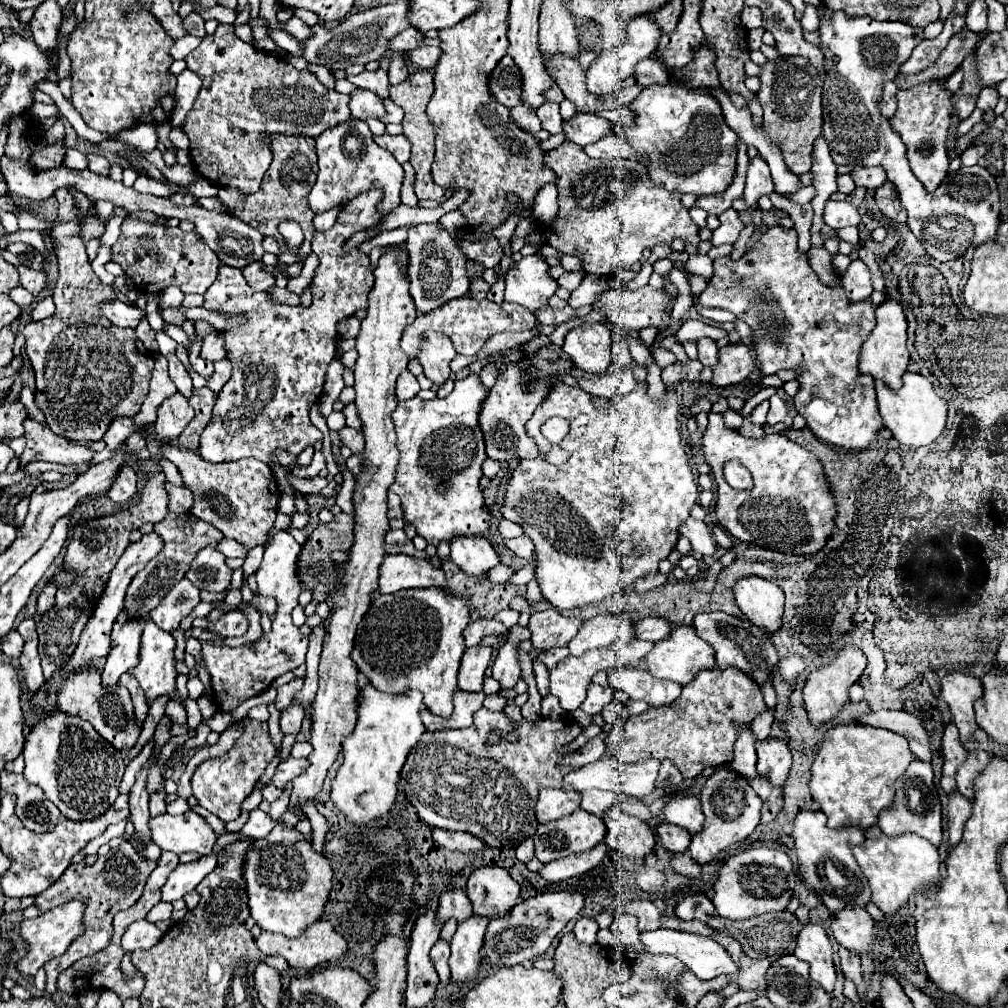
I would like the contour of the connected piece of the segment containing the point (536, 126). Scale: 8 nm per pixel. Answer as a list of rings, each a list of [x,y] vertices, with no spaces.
[[[517,105],[515,109],[511,109],[511,119],[519,127],[523,127],[523,129],[527,129],[531,133],[537,133],[541,129],[541,121],[539,121],[535,109],[527,109],[527,105]]]

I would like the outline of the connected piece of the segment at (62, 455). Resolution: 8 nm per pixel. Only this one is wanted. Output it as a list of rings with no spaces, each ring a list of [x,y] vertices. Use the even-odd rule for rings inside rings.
[[[25,419],[25,439],[27,447],[19,457],[19,463],[31,463],[31,461],[49,461],[49,463],[61,463],[61,465],[73,465],[75,473],[85,473],[91,465],[91,459],[95,455],[93,449],[81,443],[69,443],[63,441],[63,437],[51,433],[49,427],[41,425],[35,419]]]

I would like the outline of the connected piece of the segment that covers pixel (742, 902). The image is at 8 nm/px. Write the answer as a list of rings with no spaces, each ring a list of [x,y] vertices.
[[[753,847],[725,861],[725,865],[719,871],[719,879],[713,885],[713,905],[725,919],[751,919],[763,913],[779,913],[787,909],[795,883],[797,875],[785,851]]]

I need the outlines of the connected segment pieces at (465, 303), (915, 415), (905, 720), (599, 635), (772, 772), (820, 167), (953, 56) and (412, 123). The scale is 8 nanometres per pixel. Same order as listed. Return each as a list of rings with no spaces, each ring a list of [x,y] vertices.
[[[459,297],[431,313],[425,313],[425,315],[419,313],[417,319],[405,329],[403,339],[401,339],[401,349],[409,355],[409,359],[415,359],[419,355],[419,349],[423,347],[425,331],[443,331],[445,335],[449,335],[453,339],[457,353],[461,353],[465,357],[473,357],[481,351],[481,347],[489,341],[491,335],[505,333],[505,331],[525,331],[525,329],[533,329],[533,327],[535,327],[535,315],[529,309],[523,309],[521,305],[513,305],[507,301],[503,301],[499,305],[489,299],[475,301],[469,297]]]
[[[905,373],[901,389],[897,391],[887,389],[883,381],[875,381],[875,389],[877,389],[877,403],[883,423],[899,443],[909,447],[921,447],[933,443],[943,433],[947,423],[949,403],[935,393],[933,383],[927,377],[919,373]]]
[[[875,711],[875,713],[859,717],[859,723],[871,725],[871,727],[883,727],[887,731],[899,733],[909,741],[911,753],[919,761],[931,761],[933,759],[929,733],[923,727],[921,719],[913,713],[907,713],[907,711]]]
[[[627,613],[621,615],[599,615],[591,617],[583,623],[581,631],[573,637],[569,643],[571,655],[583,655],[591,649],[601,649],[611,645],[613,641],[633,641],[635,631],[633,631],[633,621]]]
[[[765,739],[755,743],[757,749],[757,773],[761,777],[767,777],[771,785],[783,787],[789,771],[791,771],[791,753],[787,745],[779,739]]]
[[[819,135],[819,141],[815,141],[811,157],[813,157],[811,171],[815,175],[813,185],[817,189],[815,197],[811,199],[811,205],[813,205],[813,213],[819,215],[819,213],[823,213],[825,203],[829,201],[829,197],[837,191],[837,183],[835,183],[835,179],[837,179],[837,173],[835,173],[837,165],[833,163],[833,159],[829,155],[829,145],[827,145],[823,135]]]
[[[967,31],[967,35],[963,33],[957,33],[955,37],[951,37],[949,45],[945,47],[945,51],[941,53],[941,57],[935,61],[935,65],[931,65],[929,69],[925,69],[923,73],[919,75],[913,75],[913,77],[907,77],[907,79],[899,79],[897,77],[897,87],[899,89],[909,89],[917,83],[923,83],[923,81],[929,81],[929,79],[941,79],[941,77],[947,77],[951,75],[961,63],[963,59],[973,53],[973,49],[977,47],[977,43],[985,37],[985,33],[977,35],[973,31]]]
[[[417,71],[411,77],[407,77],[407,81],[391,87],[391,101],[395,101],[405,111],[405,119],[403,119],[401,125],[403,125],[403,135],[411,143],[411,159],[409,159],[409,163],[417,171],[415,195],[419,199],[435,199],[435,201],[441,201],[445,191],[439,185],[435,185],[435,181],[431,179],[431,163],[435,159],[435,129],[429,123],[427,113],[425,113],[431,95],[433,95],[433,75],[431,75],[431,71]]]

